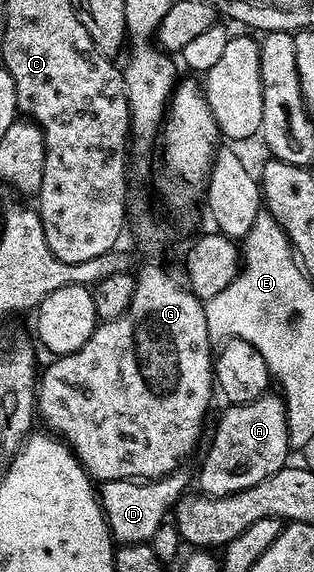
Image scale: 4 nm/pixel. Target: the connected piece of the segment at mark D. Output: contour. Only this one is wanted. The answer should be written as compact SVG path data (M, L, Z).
M179 467L174 472L153 479L112 479L101 482L96 492L102 504L102 514L110 529L110 536L115 544L131 545L132 543L148 543L161 525L167 524L172 510L187 492L186 484L191 484L192 477Z

